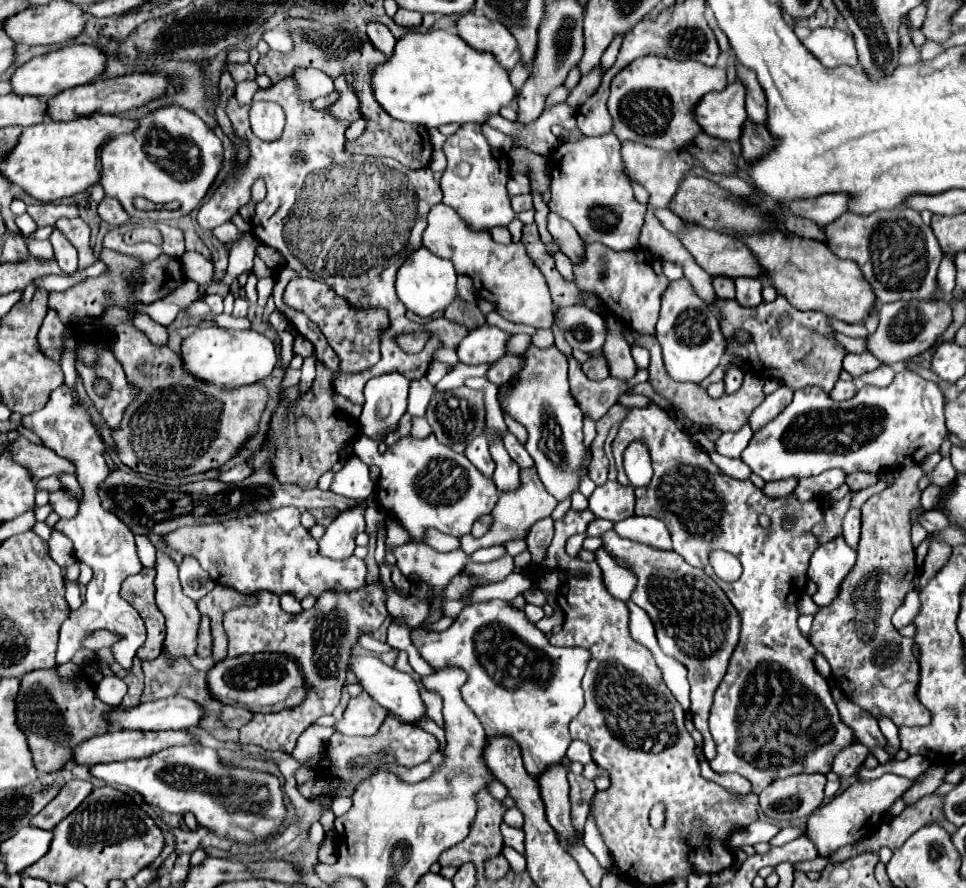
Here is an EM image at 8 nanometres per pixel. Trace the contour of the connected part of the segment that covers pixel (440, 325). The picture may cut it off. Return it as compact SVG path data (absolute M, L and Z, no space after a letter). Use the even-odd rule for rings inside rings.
M290 77L274 83L268 89L258 89L254 101L274 101L286 113L286 127L278 141L266 143L258 139L250 131L248 111L250 105L238 105L232 97L226 113L238 133L240 139L248 139L252 157L238 175L230 175L224 185L206 201L196 221L202 229L214 229L231 220L235 214L235 205L240 201L250 201L250 187L258 177L264 177L268 195L264 201L256 203L256 215L252 219L252 231L260 243L278 249L286 263L276 273L274 285L274 301L276 309L284 313L292 325L306 339L312 341L318 361L324 361L332 373L336 373L334 389L338 395L346 397L350 403L364 405L364 385L368 379L398 371L410 379L422 379L428 371L428 365L434 361L434 353L440 347L452 347L466 337L468 329L448 323L444 317L432 319L428 323L430 339L424 349L416 355L406 353L398 347L396 337L402 333L424 331L424 325L418 325L406 319L404 303L398 301L394 281L398 265L408 259L408 255L422 247L422 231L426 229L426 221L416 221L416 197L424 193L424 185L428 185L428 211L432 205L442 203L440 183L434 179L430 169L404 169L394 159L384 157L360 157L344 153L344 137L342 133L350 127L348 121L334 119L326 109L314 109L310 101L300 101L296 97L296 81ZM296 153L302 153L302 161L296 159ZM390 229L390 231L384 231ZM348 261L348 265L344 265ZM292 277L312 277L332 285L332 289L350 299L356 307L382 307L390 313L390 329L381 335L381 359L374 367L362 373L344 373L340 369L340 359L328 341L320 341L320 329L298 311L290 309L282 301L282 291L286 289Z

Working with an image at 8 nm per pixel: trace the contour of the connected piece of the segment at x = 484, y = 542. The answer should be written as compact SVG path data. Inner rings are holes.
M528 467L528 469L520 469L520 485L512 491L504 491L500 493L500 499L492 511L494 515L494 525L490 527L490 531L480 537L480 539L474 539L472 535L464 535L460 539L460 549L464 553L474 553L476 549L480 547L492 547L492 545L504 545L508 539L524 539L528 529L538 521L538 519L544 519L548 517L554 507L556 507L556 499L544 489L544 485L540 485L540 477L536 477L536 467Z

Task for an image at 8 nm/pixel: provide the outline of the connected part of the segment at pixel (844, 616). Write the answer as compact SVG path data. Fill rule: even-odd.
M916 465L896 469L894 483L862 505L862 535L856 549L856 565L844 579L844 585L840 585L838 599L814 615L810 631L810 643L828 659L832 677L844 695L874 717L890 717L898 727L930 723L928 709L916 697L918 659L912 653L914 639L902 637L890 623L916 571L910 541L910 511L920 503L922 491L916 483L922 475L922 469Z

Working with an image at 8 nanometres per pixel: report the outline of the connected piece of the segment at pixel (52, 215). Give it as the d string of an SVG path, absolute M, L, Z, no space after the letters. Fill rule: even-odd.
M42 203L42 205L28 205L28 213L38 227L44 227L54 225L60 217L78 217L78 207L64 203Z

